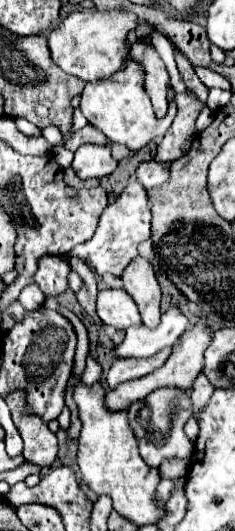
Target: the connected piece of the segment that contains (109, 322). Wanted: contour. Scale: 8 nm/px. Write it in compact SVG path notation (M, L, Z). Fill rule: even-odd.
M102 290L98 292L98 318L104 326L112 326L116 330L126 330L130 326L140 324L138 308L128 292L120 290Z

